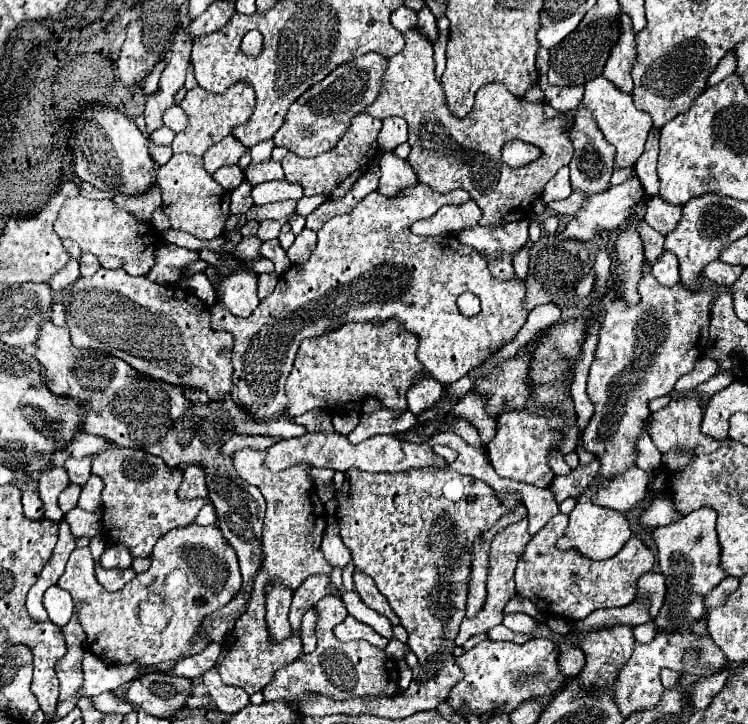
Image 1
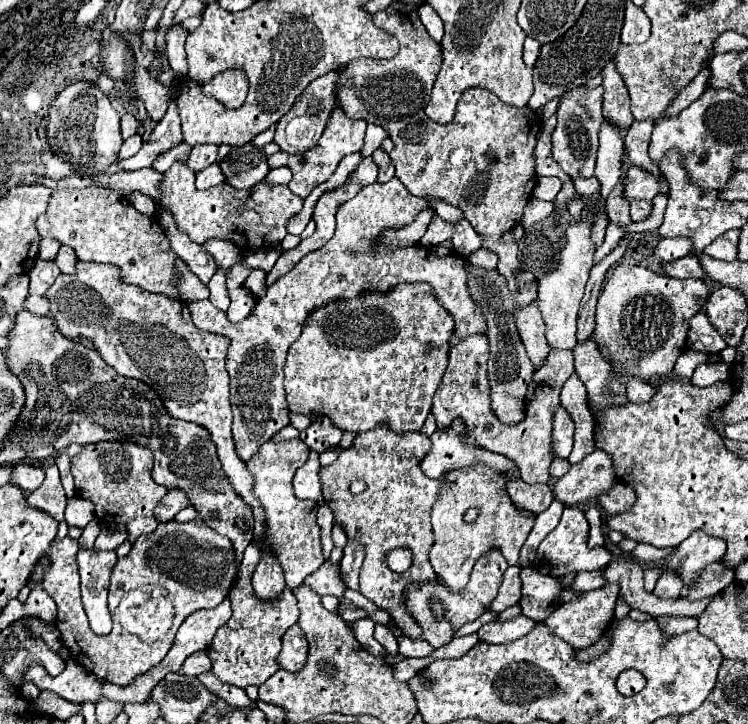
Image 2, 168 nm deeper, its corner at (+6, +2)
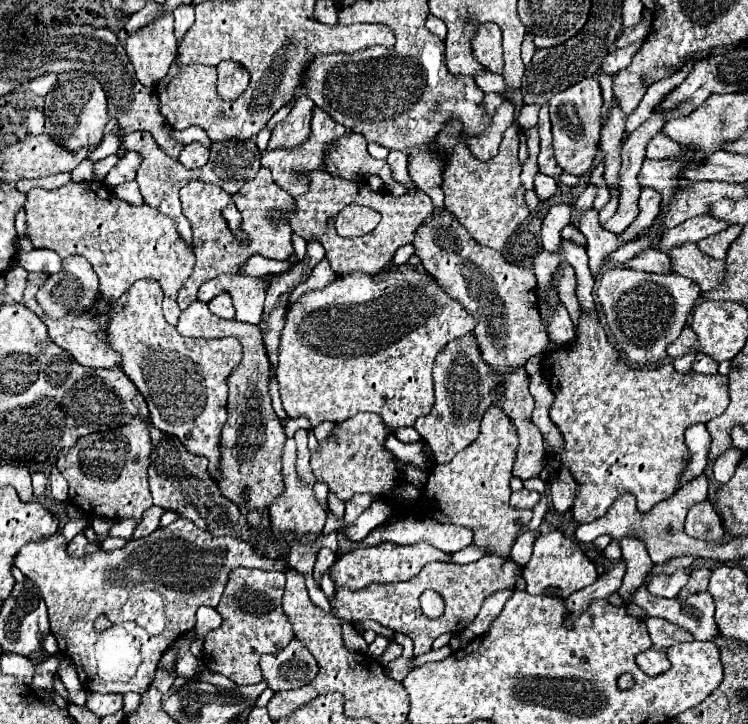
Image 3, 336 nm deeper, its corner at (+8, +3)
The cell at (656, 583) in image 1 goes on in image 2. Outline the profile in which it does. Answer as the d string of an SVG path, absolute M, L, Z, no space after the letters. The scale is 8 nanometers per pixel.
M664 571L662 577L656 583L654 595L662 597L662 599L672 599L672 597L680 597L682 595L682 581L678 581L678 573L670 573Z

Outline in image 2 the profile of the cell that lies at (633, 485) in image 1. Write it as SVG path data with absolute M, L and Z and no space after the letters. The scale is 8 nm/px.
M594 451L578 465L572 465L572 469L556 481L556 501L564 505L586 505L596 503L598 495L606 493L616 481L612 461L608 453Z

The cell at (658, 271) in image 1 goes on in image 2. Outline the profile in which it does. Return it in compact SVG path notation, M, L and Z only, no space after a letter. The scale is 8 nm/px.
M662 237L662 241L654 249L654 257L662 263L676 261L680 257L686 257L692 251L688 237Z

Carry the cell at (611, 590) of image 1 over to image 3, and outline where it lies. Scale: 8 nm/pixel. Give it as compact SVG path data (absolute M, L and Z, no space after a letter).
M646 586L632 592L632 602L638 604L648 616L658 616L688 630L696 640L712 640L718 626L714 622L714 600L710 592L698 592L686 600L652 596Z

